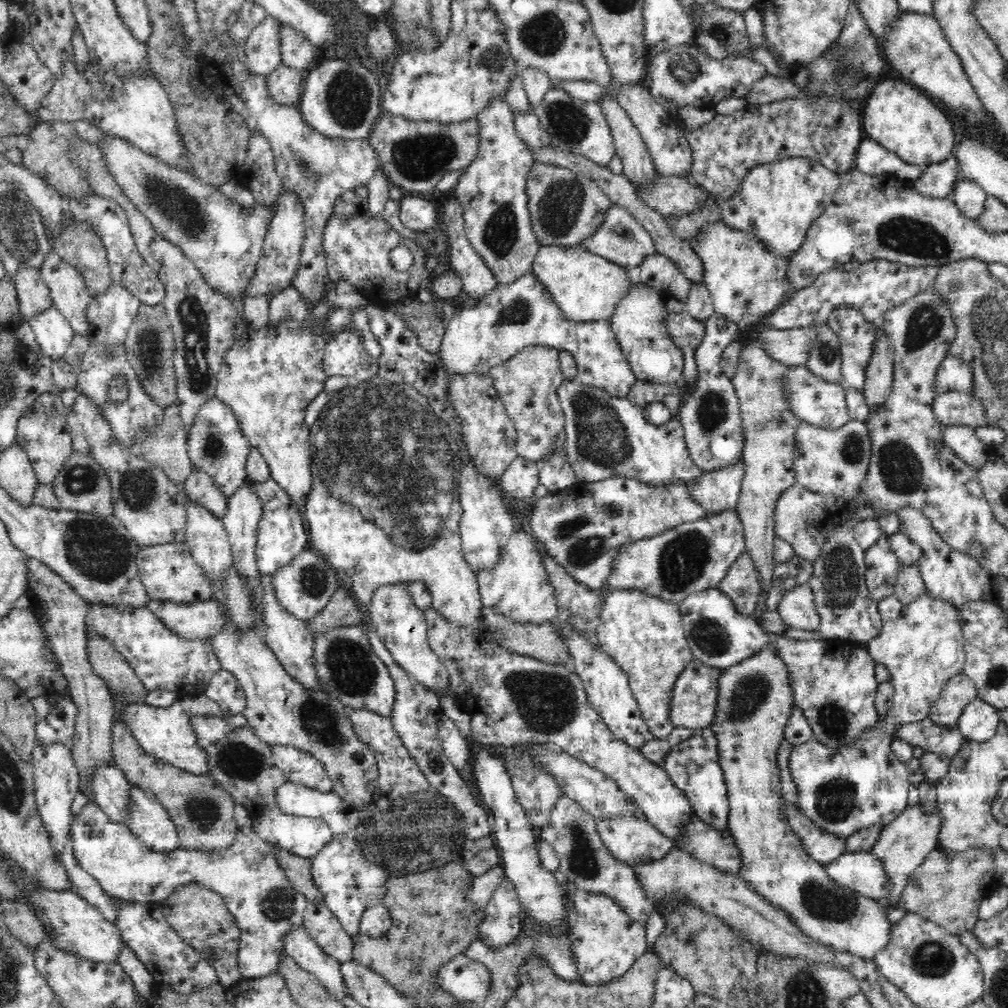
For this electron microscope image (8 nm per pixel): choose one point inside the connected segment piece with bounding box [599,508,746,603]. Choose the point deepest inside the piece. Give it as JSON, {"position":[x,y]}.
{"position":[695,556]}

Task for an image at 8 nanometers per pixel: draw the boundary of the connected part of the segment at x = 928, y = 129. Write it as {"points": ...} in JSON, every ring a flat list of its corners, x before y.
{"points":[[884,80,876,84,872,92,866,96,861,118,861,126,868,138,879,142,880,146,898,155,906,164,926,170,927,166,954,155,956,144,950,120,928,96,924,96,908,84,896,80]]}

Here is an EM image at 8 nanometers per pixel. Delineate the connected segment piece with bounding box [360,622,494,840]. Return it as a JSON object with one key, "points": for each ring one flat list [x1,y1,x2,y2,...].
{"points":[[366,622,360,624,366,630,366,637,371,644,371,649,376,656,387,666,390,676,395,684,395,701,391,712,391,722,395,731,408,749,410,756,417,762,421,771,426,775,431,786,442,796,446,797,452,806,460,811,462,820,466,826,466,839,475,840,486,836,492,837,494,826,490,825,484,808,479,806,472,797,472,792,466,785,466,777,463,776,454,765,448,760,442,746,438,742,438,718,442,714,439,705,439,697,425,686,418,684,407,675,401,666,395,663,391,652,377,636,375,630]]}

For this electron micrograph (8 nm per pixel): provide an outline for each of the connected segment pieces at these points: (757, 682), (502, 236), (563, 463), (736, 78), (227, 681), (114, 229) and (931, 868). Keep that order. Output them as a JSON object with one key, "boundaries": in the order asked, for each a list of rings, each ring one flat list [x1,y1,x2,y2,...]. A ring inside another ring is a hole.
{"boundaries":[[[764,648,734,666,723,669,718,679,718,704,710,730,717,738,718,762,722,767,729,800,728,827,736,847,742,852,739,878,754,888,764,901,791,916,794,924,812,940,840,952,873,955,890,940,892,922,886,918,887,906,881,901,858,895,834,883,826,875,825,864,806,855,798,834,792,833,783,815,782,785,779,783,777,752,785,739,785,728,793,706,793,690,786,665,777,650]],[[500,95,492,97,486,108,477,114,476,119,479,122,480,150,476,159,462,170,460,180,452,189,451,194,463,206,462,216,468,242,482,257,498,281,498,285,512,284,524,274,532,273,533,260,540,248,532,228,526,192,527,176,535,160,532,157,532,150,517,135,513,110,504,97]],[[558,450,548,462,540,463,539,481,552,494,564,491,578,482,565,450]],[[693,43,672,46,656,54,649,66,652,77,649,89,651,95,675,116,678,108,710,108,728,97,744,98,750,88,767,75,767,70,761,62,744,56,717,60,709,57]],[[220,669,211,678,205,695,218,703,223,716,240,714,246,708,247,696,231,671]],[[86,195,83,199,76,197,65,198,66,210,70,217,87,222,92,230,102,239,107,250,111,279,113,284,125,288,137,296,142,303,155,305,162,303,166,294,163,284,158,280,157,274,149,270,147,262,137,249,135,238,124,208,110,198,101,195]],[[939,849,926,856,924,863,910,876,902,896,902,907,935,922,948,933,968,932,978,922,978,908,998,886,994,877,994,855,990,851,971,849,965,852,944,852]]]}

